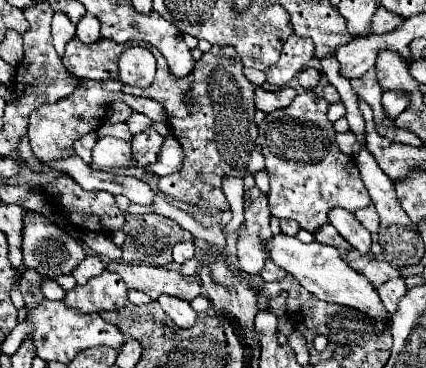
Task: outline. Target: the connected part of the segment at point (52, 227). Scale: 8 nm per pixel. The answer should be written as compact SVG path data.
M27 211L23 215L23 265L27 269L35 269L43 277L55 279L59 275L71 273L83 259L83 247L67 231L61 231L51 219L35 211Z

